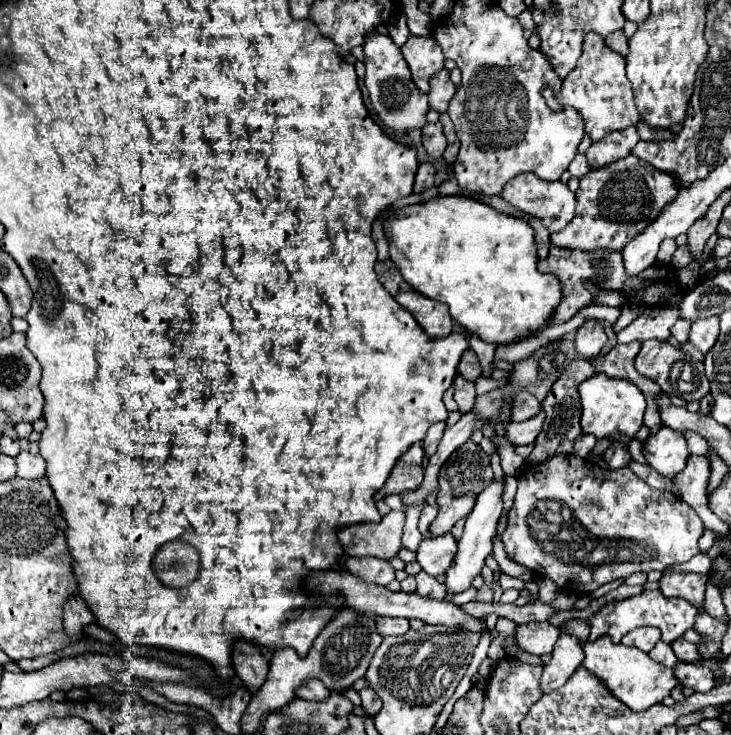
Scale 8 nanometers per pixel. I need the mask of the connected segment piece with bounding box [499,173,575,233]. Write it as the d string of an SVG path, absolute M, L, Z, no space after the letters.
M525 173L525 175L517 175L515 179L511 179L511 183L507 183L507 187L503 187L499 195L511 205L515 205L517 209L521 209L523 213L539 217L543 225L549 229L549 233L561 231L573 219L575 193L571 193L569 187L561 181L543 181L531 173Z

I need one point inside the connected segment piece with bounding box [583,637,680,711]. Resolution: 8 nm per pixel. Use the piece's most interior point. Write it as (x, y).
(632, 676)

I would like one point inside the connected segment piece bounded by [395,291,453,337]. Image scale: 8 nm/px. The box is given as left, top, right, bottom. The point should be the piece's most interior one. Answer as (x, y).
(434, 317)

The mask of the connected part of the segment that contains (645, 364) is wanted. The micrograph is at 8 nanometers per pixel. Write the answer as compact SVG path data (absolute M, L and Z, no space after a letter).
M645 341L639 355L635 357L635 369L643 377L659 383L659 387L667 395L679 395L677 391L673 391L669 373L671 373L673 363L683 361L683 359L685 359L685 355L681 353L681 349L673 347L669 341Z

